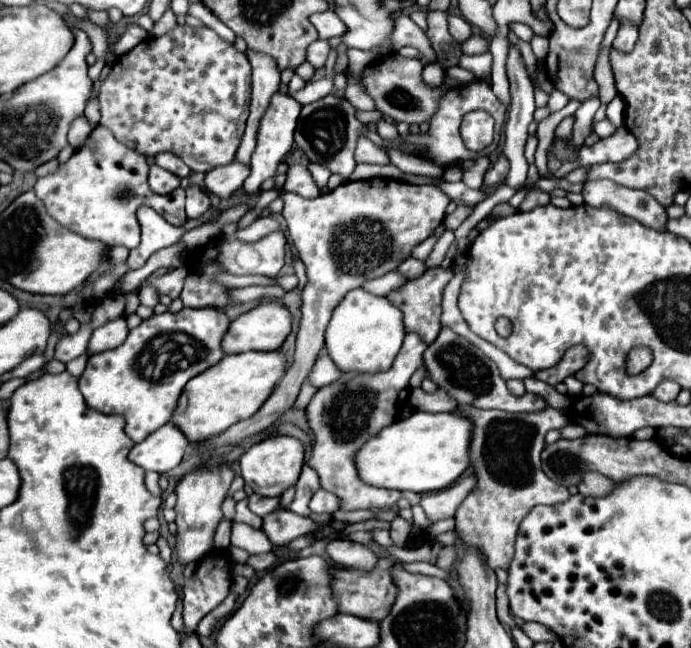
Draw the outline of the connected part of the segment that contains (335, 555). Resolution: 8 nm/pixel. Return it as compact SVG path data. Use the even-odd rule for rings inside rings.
M346 538L328 542L326 552L332 558L332 562L336 562L338 566L348 566L348 568L356 566L356 568L370 570L378 560L368 548L352 542L352 540L346 540Z

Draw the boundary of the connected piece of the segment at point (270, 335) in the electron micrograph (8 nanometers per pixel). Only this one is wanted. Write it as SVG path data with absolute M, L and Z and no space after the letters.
M260 302L250 312L238 316L224 336L226 354L248 350L278 350L292 330L292 314L280 302Z

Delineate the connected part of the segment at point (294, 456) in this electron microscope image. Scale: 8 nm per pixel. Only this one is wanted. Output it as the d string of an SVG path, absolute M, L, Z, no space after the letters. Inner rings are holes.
M272 436L266 438L258 444L254 444L242 458L240 458L240 468L242 468L242 478L246 484L262 496L282 496L282 492L290 486L296 484L300 470L304 464L304 444L298 438L292 436Z

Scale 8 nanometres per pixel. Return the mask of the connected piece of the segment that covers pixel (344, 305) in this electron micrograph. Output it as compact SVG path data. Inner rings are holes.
M362 288L350 290L342 302L334 308L334 316L326 328L326 348L328 356L342 372L386 372L406 336L402 314L388 298L374 296Z

